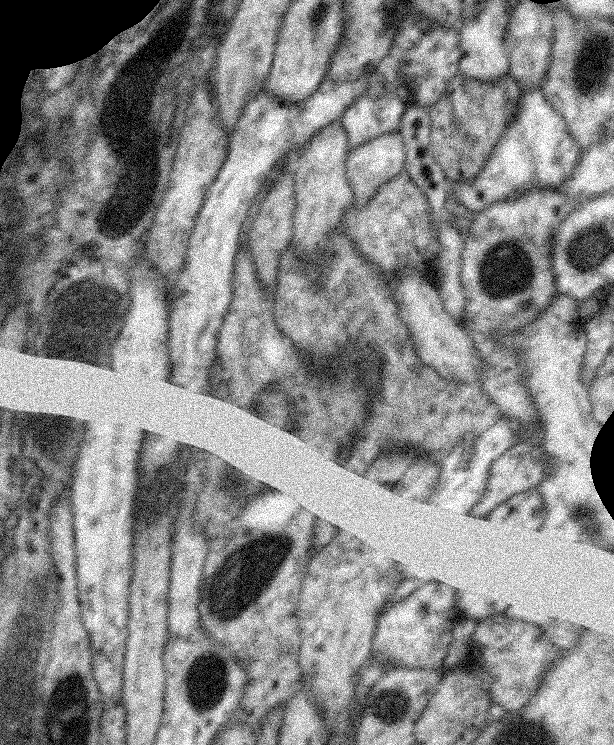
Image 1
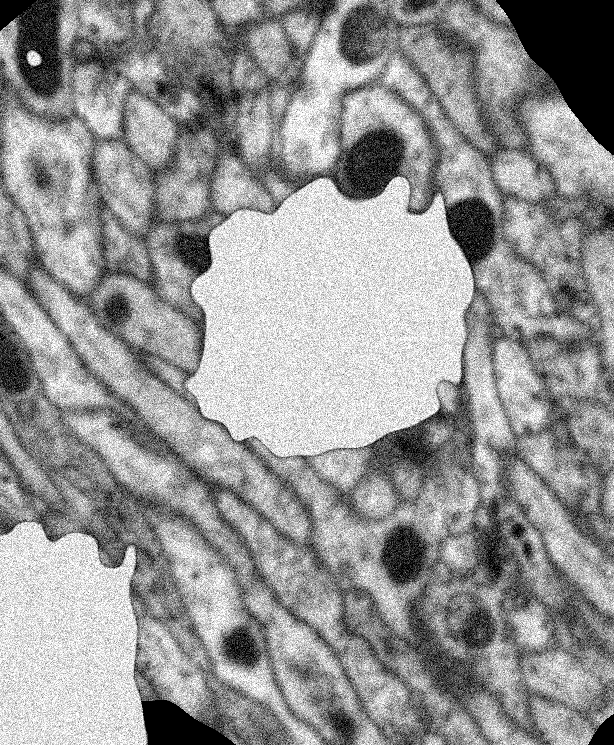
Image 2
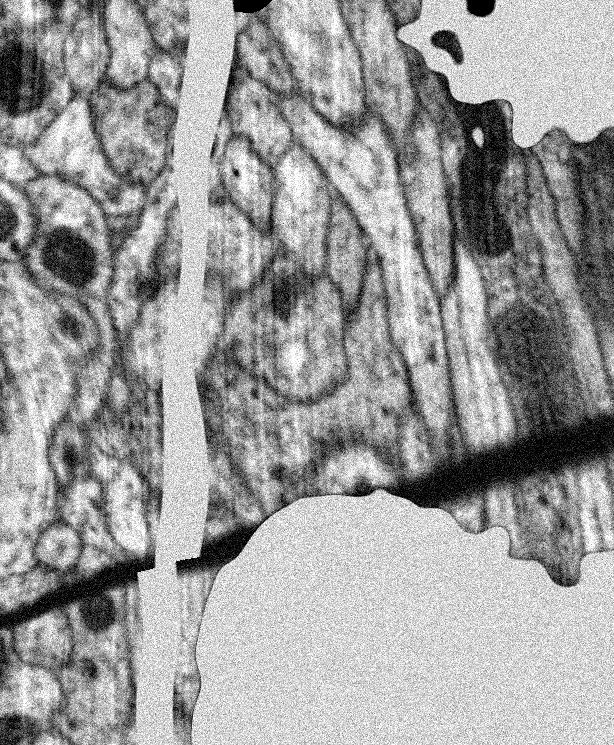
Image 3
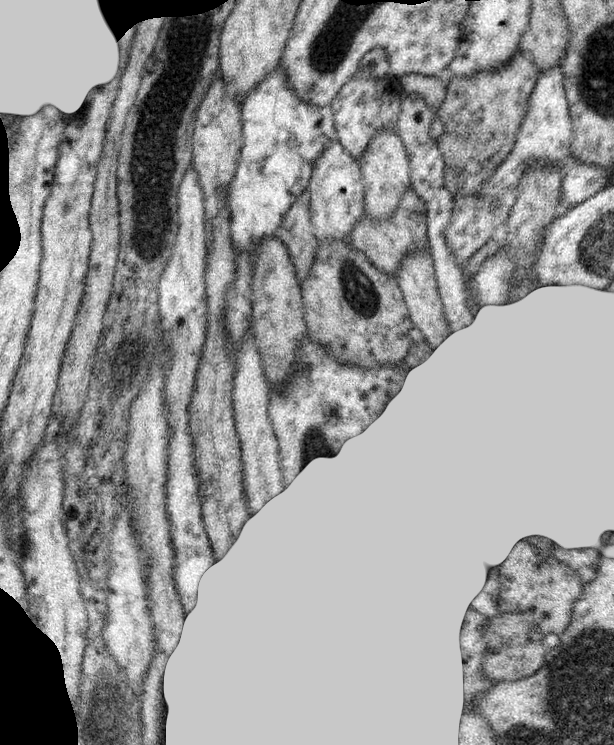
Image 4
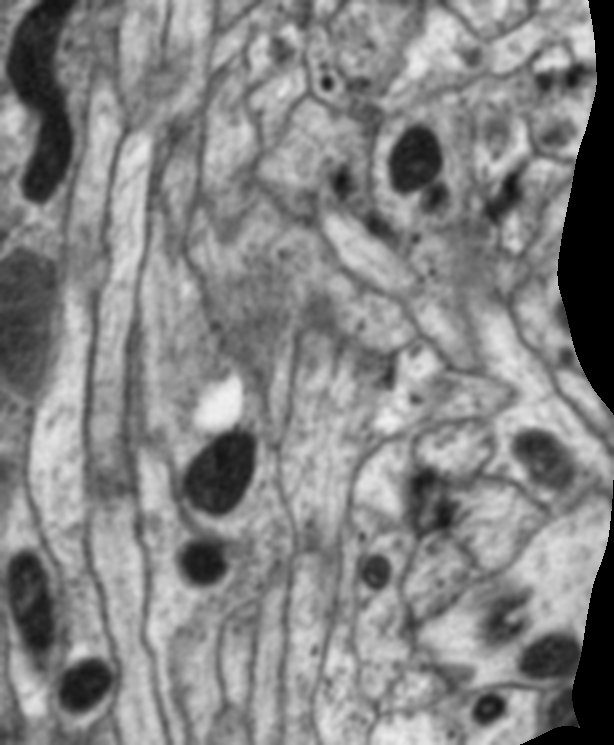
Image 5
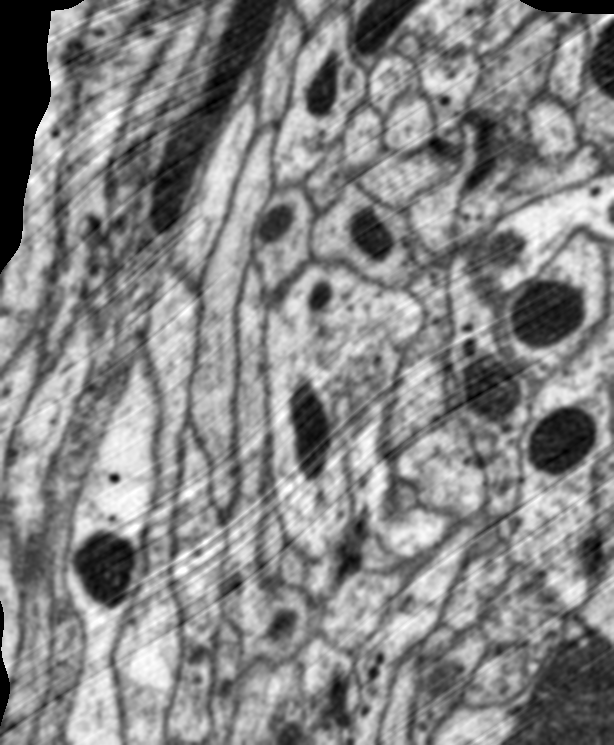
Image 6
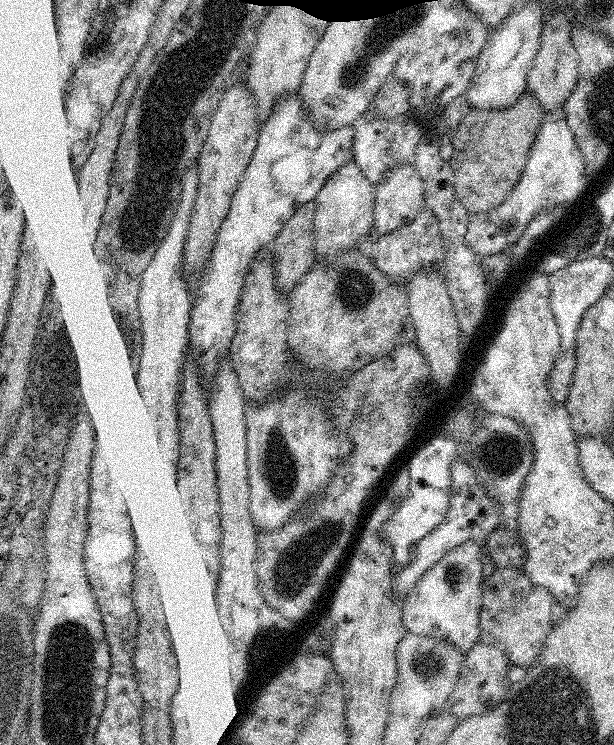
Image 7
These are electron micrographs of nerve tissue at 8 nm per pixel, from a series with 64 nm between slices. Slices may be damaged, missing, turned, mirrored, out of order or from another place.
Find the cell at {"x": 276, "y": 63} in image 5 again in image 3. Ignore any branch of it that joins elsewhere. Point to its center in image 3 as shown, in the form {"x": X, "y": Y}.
{"x": 252, "y": 111}

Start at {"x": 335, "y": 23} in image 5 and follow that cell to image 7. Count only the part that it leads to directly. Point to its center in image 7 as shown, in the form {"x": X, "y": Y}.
{"x": 493, "y": 146}

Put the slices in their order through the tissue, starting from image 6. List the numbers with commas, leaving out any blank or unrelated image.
6, 2, 4, 7, 3, 1, 5

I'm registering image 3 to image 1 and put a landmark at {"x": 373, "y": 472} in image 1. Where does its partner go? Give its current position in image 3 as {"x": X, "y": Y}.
{"x": 236, "y": 512}

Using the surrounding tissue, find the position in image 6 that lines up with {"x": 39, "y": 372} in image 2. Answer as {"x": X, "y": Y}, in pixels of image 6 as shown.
{"x": 186, "y": 229}

